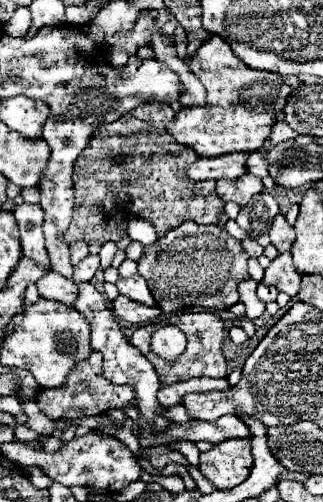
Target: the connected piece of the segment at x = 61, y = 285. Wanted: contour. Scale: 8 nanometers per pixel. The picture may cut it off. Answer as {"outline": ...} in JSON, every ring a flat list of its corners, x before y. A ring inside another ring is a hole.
{"outline":[[56,271,46,273,36,285,38,285,38,293,46,299,54,299,64,305,74,305,76,301,76,293,78,293,76,283,66,277,60,277,60,273]]}

